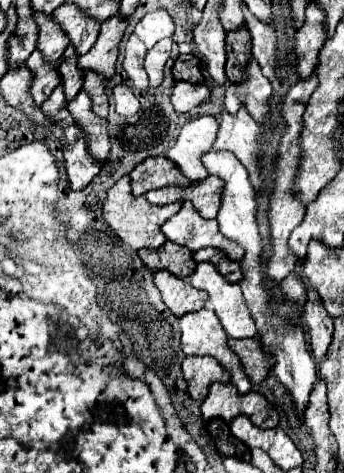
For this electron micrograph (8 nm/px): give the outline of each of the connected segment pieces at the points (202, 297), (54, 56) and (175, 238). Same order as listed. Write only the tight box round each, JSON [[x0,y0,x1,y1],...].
[[154,270,208,316],[34,14,70,62],[162,200,244,260]]

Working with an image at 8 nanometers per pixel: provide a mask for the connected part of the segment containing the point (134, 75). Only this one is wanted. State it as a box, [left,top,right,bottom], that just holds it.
[124,34,148,92]

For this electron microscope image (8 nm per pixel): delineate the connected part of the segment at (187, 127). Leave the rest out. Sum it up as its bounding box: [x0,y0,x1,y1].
[168,116,218,180]

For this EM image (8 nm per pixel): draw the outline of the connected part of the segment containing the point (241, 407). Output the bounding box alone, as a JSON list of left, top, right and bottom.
[202,382,278,428]

